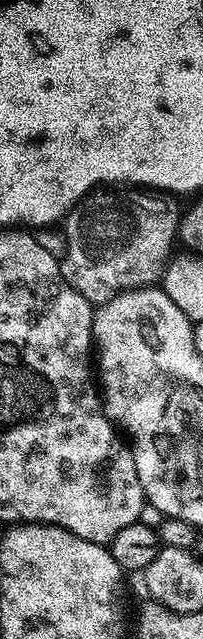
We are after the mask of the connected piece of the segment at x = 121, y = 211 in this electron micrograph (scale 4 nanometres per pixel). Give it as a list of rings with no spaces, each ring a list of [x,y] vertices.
[[[129,189],[120,199],[109,191],[112,190],[90,194],[67,219],[73,238],[73,267],[78,277],[89,283],[84,284],[83,290],[90,297],[96,296],[97,287],[93,283],[109,291],[105,293],[156,284],[170,262],[169,250],[178,242],[177,226],[183,211],[180,206],[177,208],[176,198],[145,189]]]

